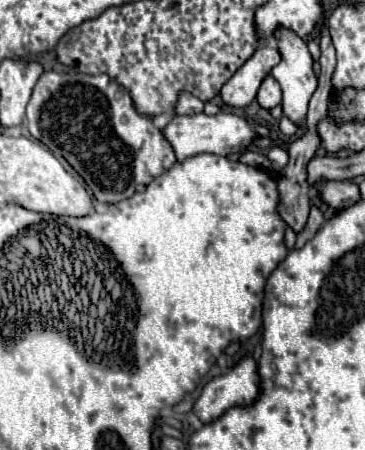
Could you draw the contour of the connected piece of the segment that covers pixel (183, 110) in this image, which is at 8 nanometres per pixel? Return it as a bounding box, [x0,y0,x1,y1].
[173,92,203,116]

